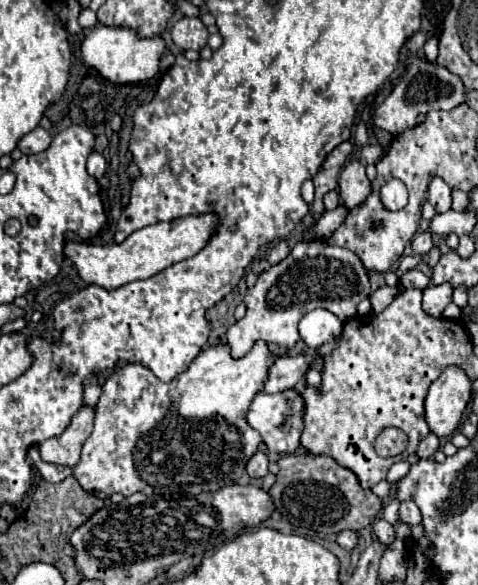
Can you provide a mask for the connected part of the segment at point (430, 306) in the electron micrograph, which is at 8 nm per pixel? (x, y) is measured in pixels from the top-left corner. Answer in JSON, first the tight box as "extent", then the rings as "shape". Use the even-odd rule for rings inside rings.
{"extent":[423,283,453,317],"shape":[[[441,283],[441,285],[429,285],[423,291],[423,309],[433,315],[433,317],[441,317],[443,309],[453,301],[453,287],[449,283]]]}

